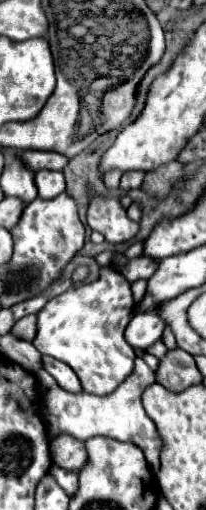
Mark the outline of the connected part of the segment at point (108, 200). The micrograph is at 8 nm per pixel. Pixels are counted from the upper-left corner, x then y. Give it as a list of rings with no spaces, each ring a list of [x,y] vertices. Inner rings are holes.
[[[93,196],[89,200],[87,224],[101,232],[111,244],[133,240],[139,232],[139,224],[129,220],[117,196]]]

